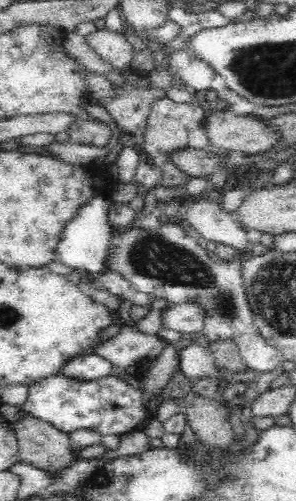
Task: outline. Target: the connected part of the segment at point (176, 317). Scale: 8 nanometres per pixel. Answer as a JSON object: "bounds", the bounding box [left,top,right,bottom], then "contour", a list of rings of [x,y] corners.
{"bounds":[161,303,203,337],"contour":[[[170,303],[161,312],[161,325],[187,337],[199,337],[203,328],[201,309],[191,303]]]}

